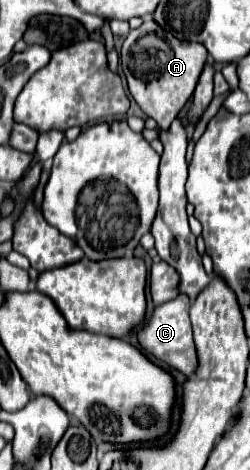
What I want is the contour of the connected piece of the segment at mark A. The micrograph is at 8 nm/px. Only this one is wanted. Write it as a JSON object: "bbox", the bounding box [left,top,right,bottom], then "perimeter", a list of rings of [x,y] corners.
{"bbox":[120,19,208,131],"perimeter":[[[146,19],[138,29],[130,31],[124,39],[120,51],[120,65],[128,81],[128,91],[140,109],[152,117],[162,131],[178,117],[180,109],[188,103],[198,83],[198,77],[206,65],[208,51],[200,43],[186,43],[172,37],[156,25],[156,21]]]}

